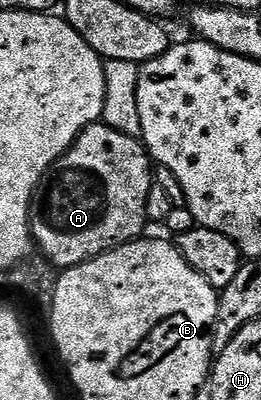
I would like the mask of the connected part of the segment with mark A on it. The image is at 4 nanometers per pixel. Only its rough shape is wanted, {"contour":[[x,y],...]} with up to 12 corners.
{"contour":[[89,124],[31,205],[64,270],[138,239],[155,183],[138,137]]}

